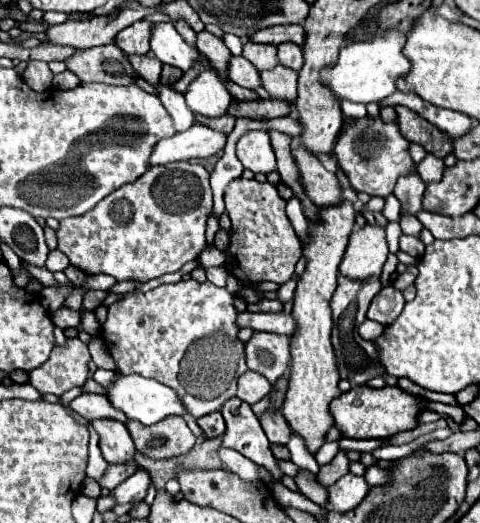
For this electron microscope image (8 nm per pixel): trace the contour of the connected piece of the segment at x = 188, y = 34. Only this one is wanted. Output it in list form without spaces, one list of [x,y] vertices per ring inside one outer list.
[[[177,21],[177,23],[175,23],[175,29],[179,31],[179,35],[181,35],[191,47],[195,47],[195,31],[193,31],[185,21]]]

